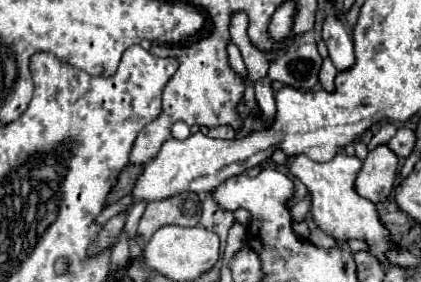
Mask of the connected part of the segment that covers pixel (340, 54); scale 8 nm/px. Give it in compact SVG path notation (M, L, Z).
M326 17L322 27L322 39L328 47L328 55L338 71L346 71L354 65L354 45L344 23L336 17Z

